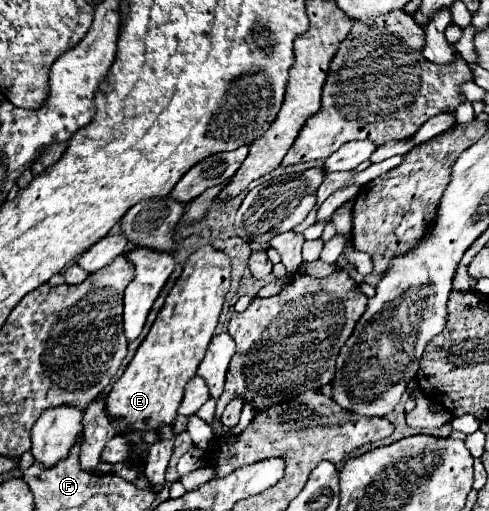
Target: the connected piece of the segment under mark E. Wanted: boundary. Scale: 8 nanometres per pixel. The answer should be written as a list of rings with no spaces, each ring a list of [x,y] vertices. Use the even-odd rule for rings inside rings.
[[[204,246],[194,252],[188,258],[182,276],[170,290],[170,296],[166,298],[166,304],[146,340],[140,344],[122,378],[112,386],[106,398],[106,414],[110,420],[118,420],[118,434],[126,436],[126,440],[134,446],[134,454],[130,454],[128,464],[146,464],[148,444],[144,442],[142,432],[156,432],[160,426],[174,426],[178,416],[176,410],[184,396],[184,386],[196,374],[196,368],[204,358],[228,290],[230,258],[212,246]]]

